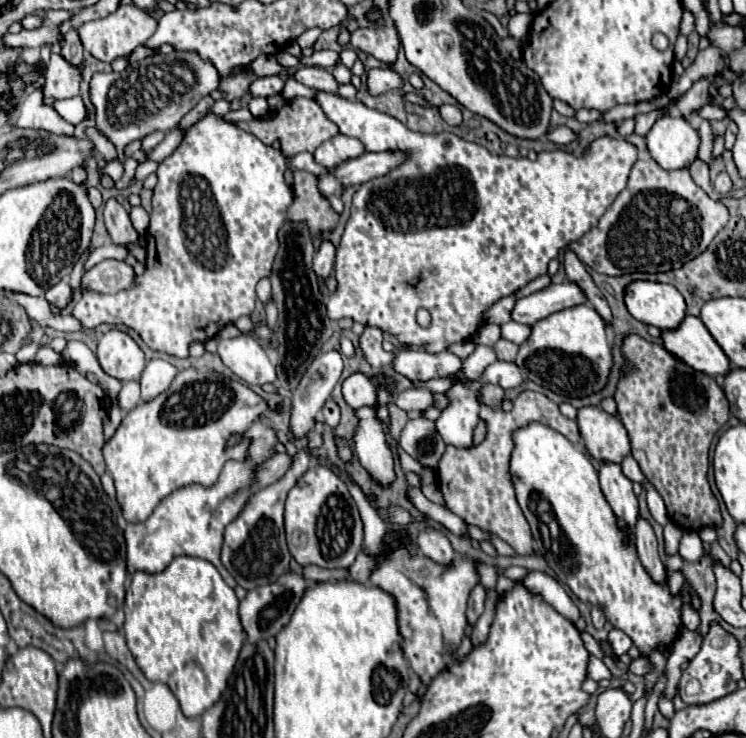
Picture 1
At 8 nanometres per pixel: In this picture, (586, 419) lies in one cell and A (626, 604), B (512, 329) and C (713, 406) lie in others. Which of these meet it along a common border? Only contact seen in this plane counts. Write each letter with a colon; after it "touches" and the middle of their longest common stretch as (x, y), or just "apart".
A: touches (585, 451)
B: apart
C: touches (627, 433)

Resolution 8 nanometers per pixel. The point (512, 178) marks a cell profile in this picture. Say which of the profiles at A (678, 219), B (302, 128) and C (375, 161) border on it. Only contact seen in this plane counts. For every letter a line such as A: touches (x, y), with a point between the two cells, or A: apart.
A: touches (607, 207)
B: touches (326, 115)
C: touches (393, 169)

